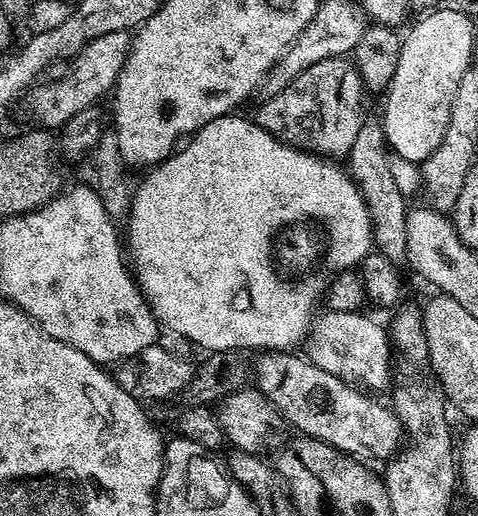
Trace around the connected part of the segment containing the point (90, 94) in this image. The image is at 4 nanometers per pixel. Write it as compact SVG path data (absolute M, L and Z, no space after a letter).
M110 31L110 35L98 35L88 44L88 48L75 58L72 73L65 75L61 81L52 81L49 85L37 84L28 90L26 102L28 109L37 117L41 126L56 131L67 125L74 115L93 108L104 96L116 88L116 81L120 77L122 67L128 58L128 52L132 49L132 37L129 31Z

